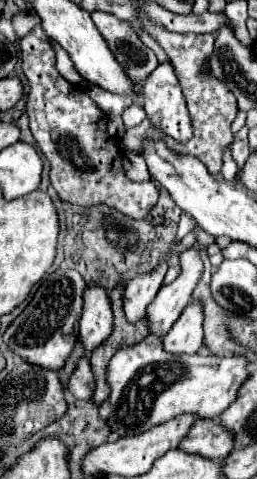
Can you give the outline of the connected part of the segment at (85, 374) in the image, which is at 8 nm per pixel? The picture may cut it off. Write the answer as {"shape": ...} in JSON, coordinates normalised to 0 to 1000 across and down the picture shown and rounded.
{"shape":[[[327,743],[327,747],[311,747],[288,781],[272,785],[265,818],[272,818],[272,827],[296,831],[296,835],[358,835],[366,806],[374,806],[374,793],[366,793],[366,785],[358,785],[350,747]]]}

